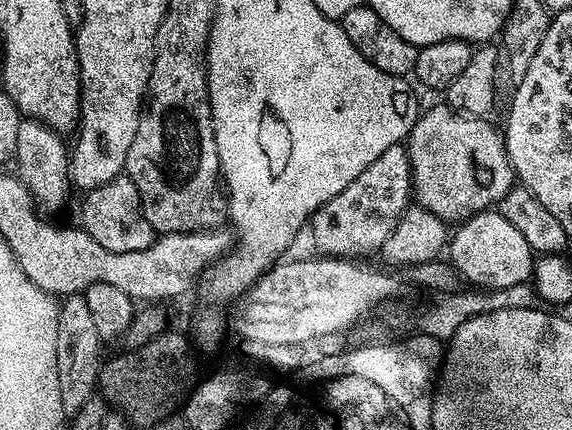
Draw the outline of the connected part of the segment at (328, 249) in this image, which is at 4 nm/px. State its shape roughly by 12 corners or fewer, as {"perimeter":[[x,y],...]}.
{"perimeter":[[394,144],[308,221],[326,258],[377,253],[412,200]]}

